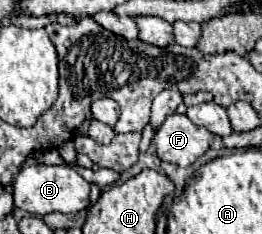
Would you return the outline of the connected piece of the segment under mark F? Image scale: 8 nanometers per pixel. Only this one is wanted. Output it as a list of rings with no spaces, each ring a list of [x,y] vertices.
[[[174,113],[156,129],[152,145],[162,161],[188,167],[208,151],[212,137],[208,129],[194,125],[186,115]]]

